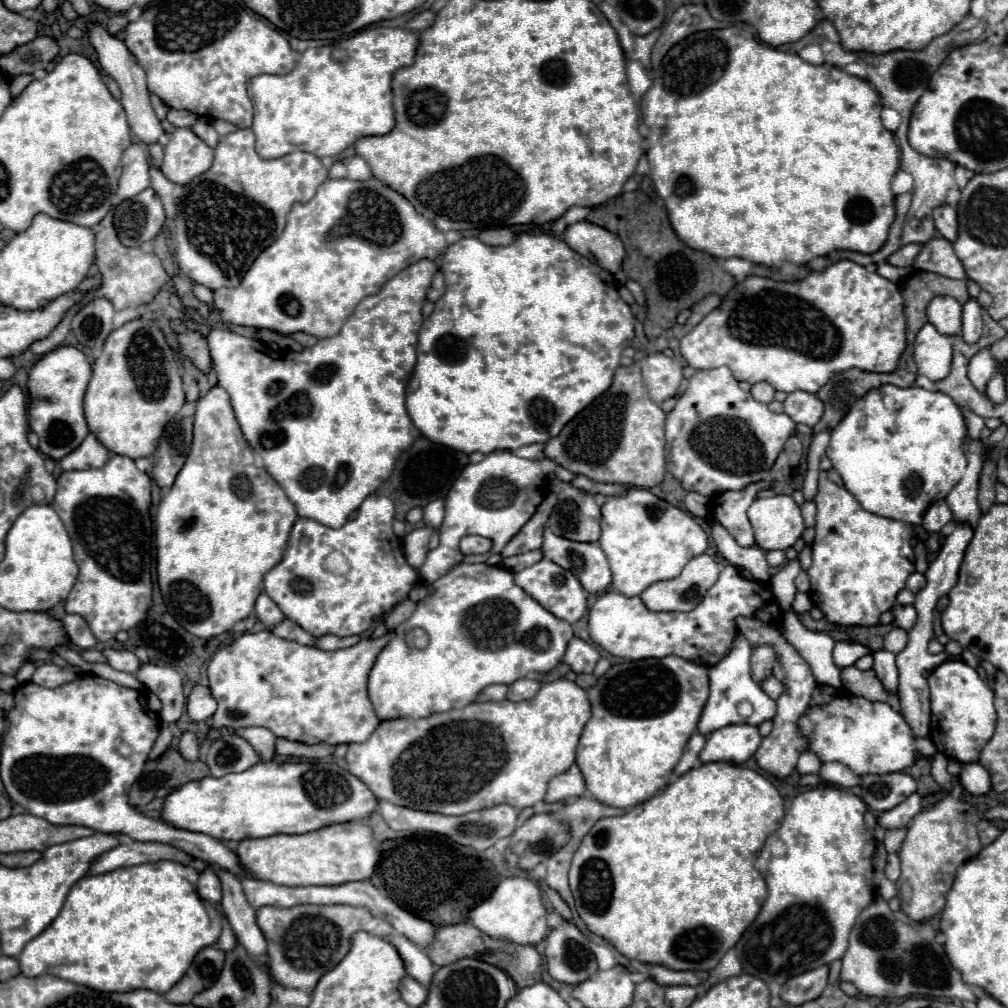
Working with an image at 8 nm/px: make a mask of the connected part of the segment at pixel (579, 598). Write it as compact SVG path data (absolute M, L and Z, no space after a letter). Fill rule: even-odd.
M540 560L530 568L524 568L520 572L514 574L514 582L534 600L538 600L548 612L552 612L554 616L574 624L576 620L580 620L580 616L586 612L586 592L580 586L580 582L574 578L572 572L566 572L564 568L560 568L558 564L554 564L552 560Z

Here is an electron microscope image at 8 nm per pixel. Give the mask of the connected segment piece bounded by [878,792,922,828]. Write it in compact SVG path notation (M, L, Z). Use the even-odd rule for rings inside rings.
M910 794L902 804L898 804L896 808L884 812L880 816L880 826L882 828L906 828L910 824L910 820L922 810L922 796L920 794Z

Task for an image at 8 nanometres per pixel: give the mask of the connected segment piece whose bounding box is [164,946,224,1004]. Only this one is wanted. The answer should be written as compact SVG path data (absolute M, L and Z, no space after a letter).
M218 946L202 948L184 978L170 992L166 992L164 998L172 1004L190 1004L198 992L206 990L210 984L214 984L214 980L218 980L222 964L224 952Z

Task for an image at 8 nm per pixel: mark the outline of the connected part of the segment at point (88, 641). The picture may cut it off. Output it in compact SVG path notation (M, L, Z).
M66 614L62 618L62 624L64 624L64 632L68 636L68 640L84 650L88 648L94 648L96 646L96 638L92 636L86 620L82 616L76 616L76 614Z

